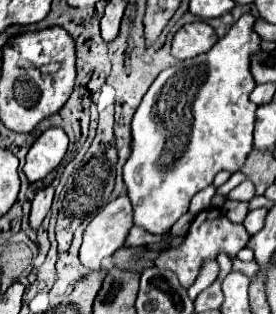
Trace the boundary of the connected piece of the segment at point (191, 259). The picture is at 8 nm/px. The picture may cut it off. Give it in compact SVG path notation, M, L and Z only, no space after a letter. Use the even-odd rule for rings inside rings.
M210 207L210 209L204 209L202 213L196 215L196 219L192 221L192 225L188 229L188 235L186 235L184 243L178 249L168 249L168 251L160 253L160 257L156 259L154 265L158 265L160 269L174 271L176 277L178 277L178 281L180 281L180 285L184 289L188 289L196 281L196 277L198 277L204 261L216 259L218 253L226 253L230 257L230 261L232 261L232 271L242 271L246 277L256 279L260 267L254 261L252 263L244 263L244 261L236 259L236 253L242 247L246 247L246 243L248 243L248 233L246 233L244 225L242 223L232 223L218 207Z

